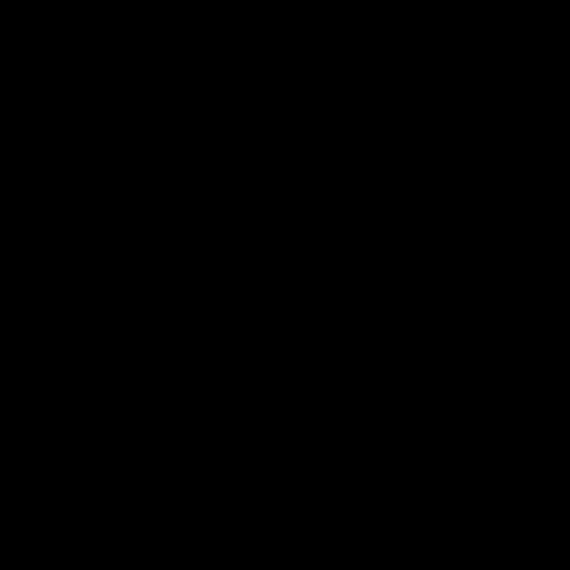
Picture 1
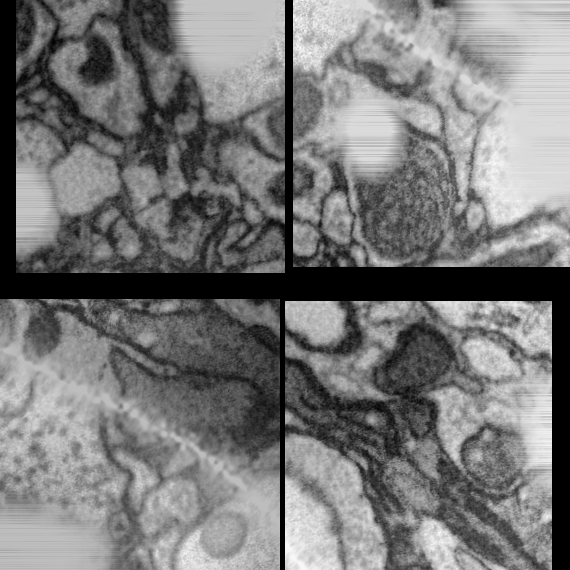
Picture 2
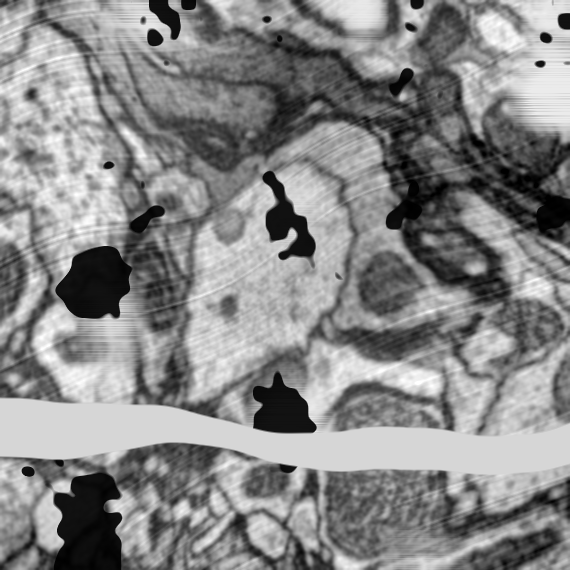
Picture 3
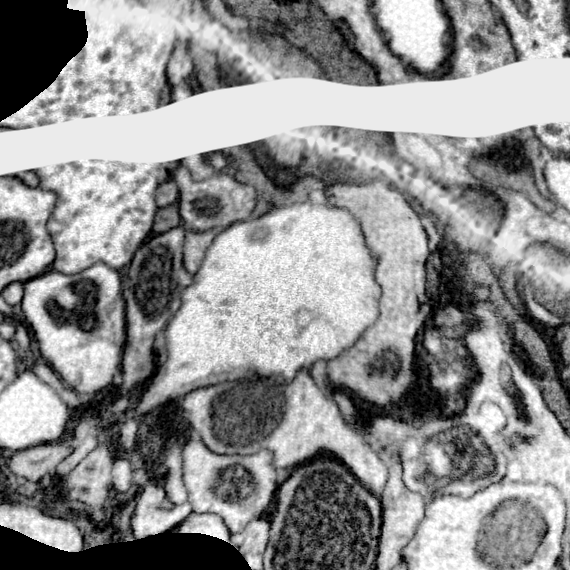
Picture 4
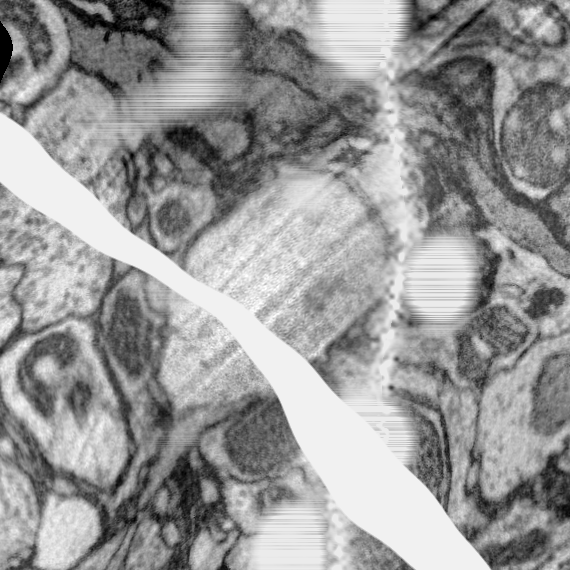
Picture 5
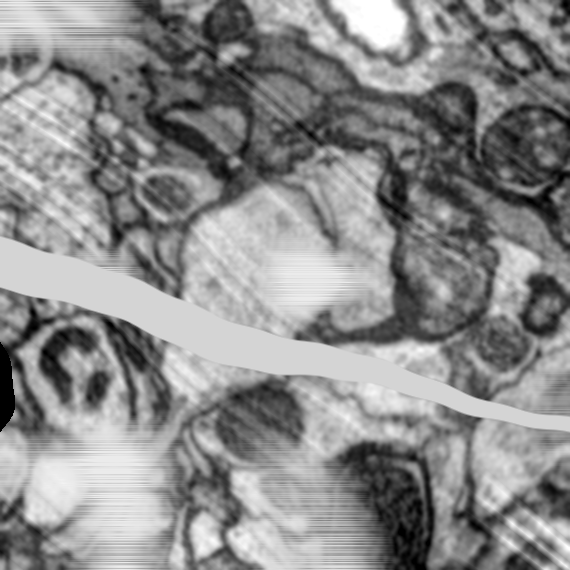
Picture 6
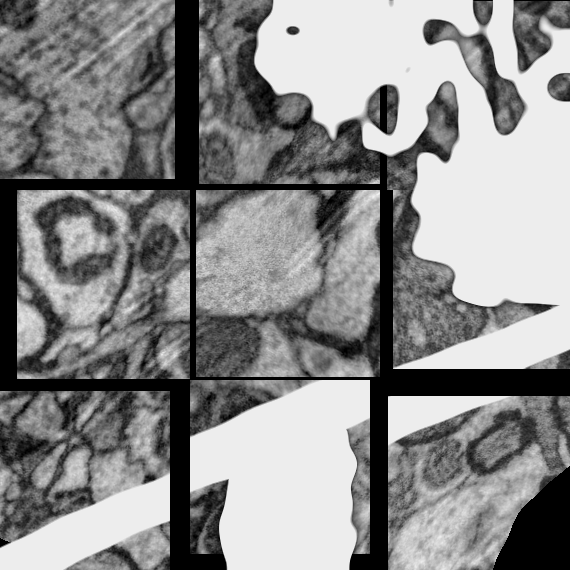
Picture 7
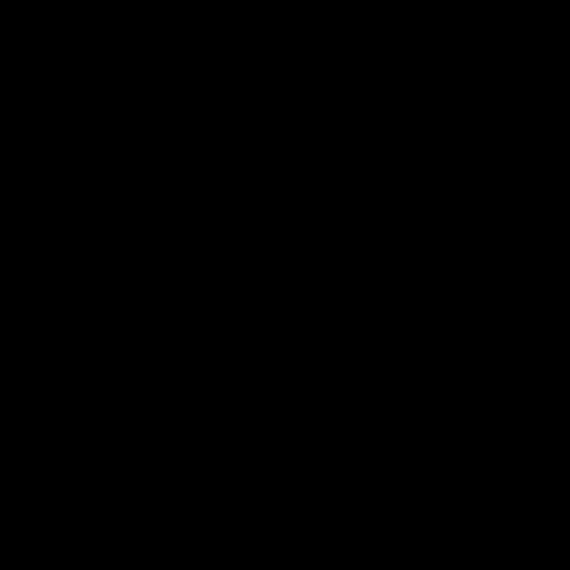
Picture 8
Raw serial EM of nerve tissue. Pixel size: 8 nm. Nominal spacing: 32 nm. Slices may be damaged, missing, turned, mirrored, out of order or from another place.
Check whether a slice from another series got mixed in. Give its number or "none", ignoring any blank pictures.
none

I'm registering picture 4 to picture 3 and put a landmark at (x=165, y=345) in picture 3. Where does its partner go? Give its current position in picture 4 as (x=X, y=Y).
(x=149, y=329)

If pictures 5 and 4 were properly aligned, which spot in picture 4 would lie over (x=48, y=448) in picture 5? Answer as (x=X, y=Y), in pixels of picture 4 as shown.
(x=42, y=345)

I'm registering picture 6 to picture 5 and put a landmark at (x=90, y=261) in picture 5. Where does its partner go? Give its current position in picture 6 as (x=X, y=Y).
(x=83, y=206)

